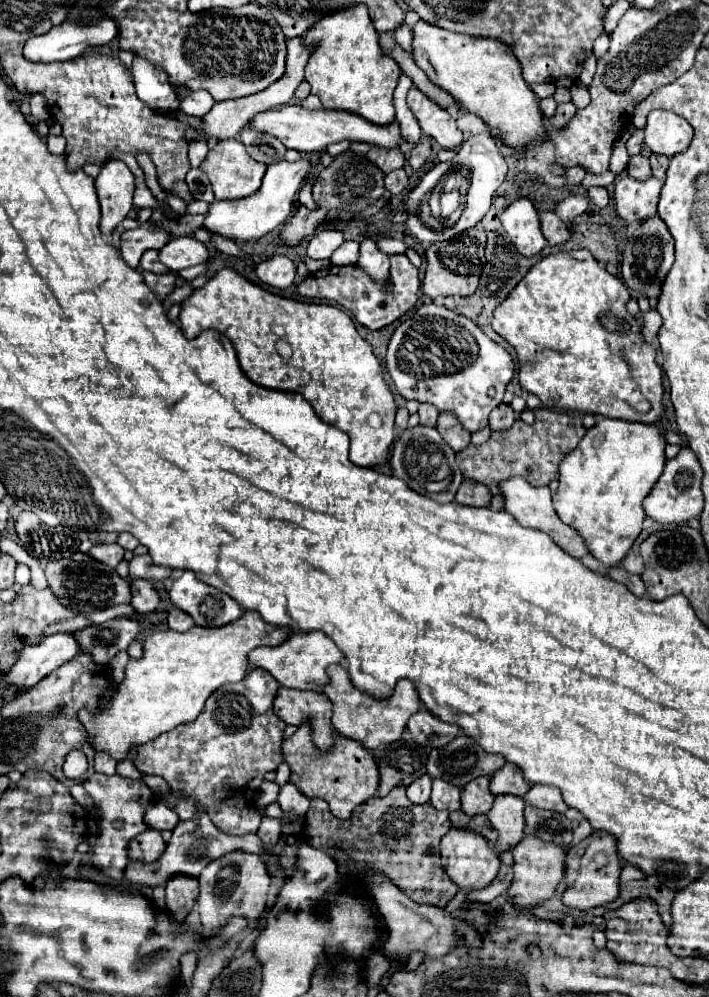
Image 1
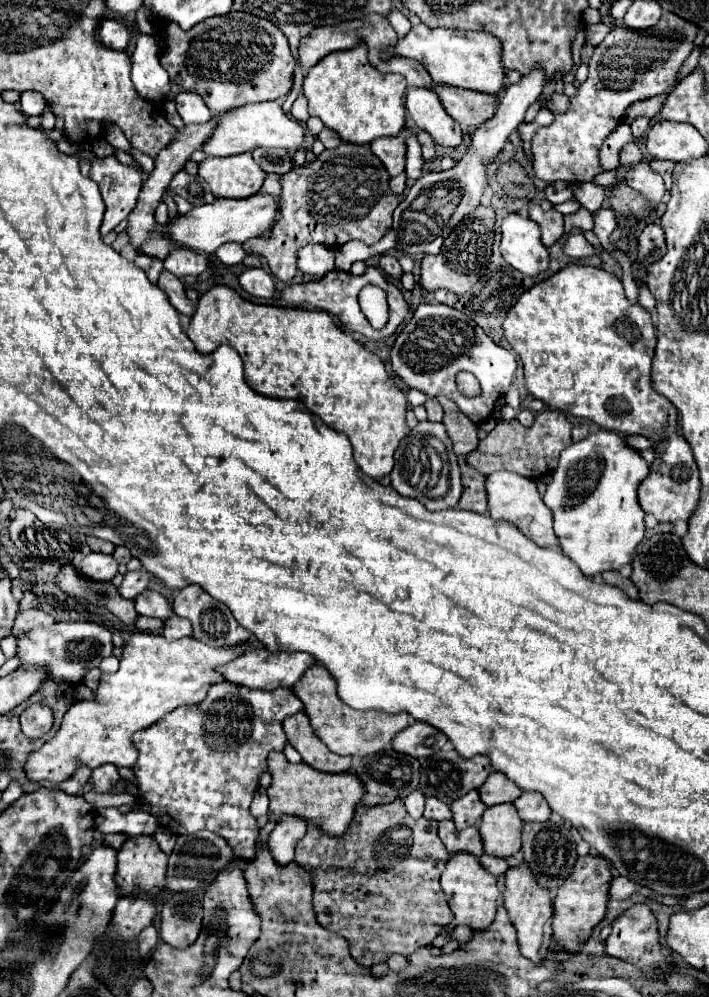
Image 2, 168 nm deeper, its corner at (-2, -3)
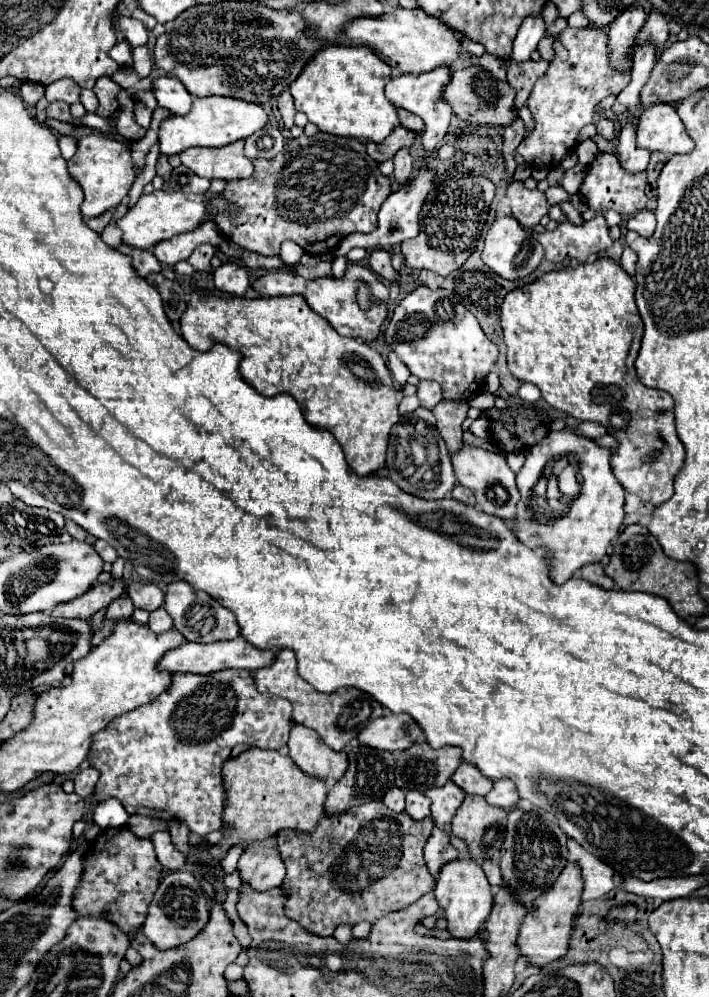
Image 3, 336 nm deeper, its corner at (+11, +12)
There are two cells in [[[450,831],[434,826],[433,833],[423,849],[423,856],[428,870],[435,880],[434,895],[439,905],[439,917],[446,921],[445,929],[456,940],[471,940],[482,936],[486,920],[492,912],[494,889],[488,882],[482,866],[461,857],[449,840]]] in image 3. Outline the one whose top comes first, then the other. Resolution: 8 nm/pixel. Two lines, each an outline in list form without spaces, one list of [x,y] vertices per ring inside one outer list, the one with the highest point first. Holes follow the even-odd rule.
[[[434,826],[433,833],[423,849],[423,856],[428,866],[428,870],[434,880],[439,877],[444,865],[460,858],[459,851],[455,849],[449,840],[450,831]]]
[[[460,857],[444,865],[439,877],[435,880],[434,895],[439,905],[439,917],[446,921],[445,929],[456,940],[471,940],[473,937],[482,936],[486,920],[492,912],[494,903],[494,889],[488,882],[482,866]]]

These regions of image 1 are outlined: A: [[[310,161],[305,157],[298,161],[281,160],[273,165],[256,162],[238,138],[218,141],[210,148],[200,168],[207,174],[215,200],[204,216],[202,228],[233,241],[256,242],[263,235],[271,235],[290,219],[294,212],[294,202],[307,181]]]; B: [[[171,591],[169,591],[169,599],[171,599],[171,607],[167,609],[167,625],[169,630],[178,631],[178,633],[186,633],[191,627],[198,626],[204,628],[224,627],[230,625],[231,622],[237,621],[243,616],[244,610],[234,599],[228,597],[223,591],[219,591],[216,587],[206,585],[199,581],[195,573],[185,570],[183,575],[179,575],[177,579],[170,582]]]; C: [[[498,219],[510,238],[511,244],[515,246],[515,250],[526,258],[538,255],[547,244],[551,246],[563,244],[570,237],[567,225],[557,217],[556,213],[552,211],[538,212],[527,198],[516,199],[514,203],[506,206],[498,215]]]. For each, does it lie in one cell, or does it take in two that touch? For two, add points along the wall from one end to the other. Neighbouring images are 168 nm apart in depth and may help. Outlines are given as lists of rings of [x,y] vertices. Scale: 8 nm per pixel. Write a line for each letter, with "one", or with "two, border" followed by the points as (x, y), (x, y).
A: two, border (268, 166), (263, 173), (258, 188), (251, 194), (238, 199), (215, 200)
B: two, border (171, 607), (180, 608), (190, 617), (195, 625)
C: two, border (539, 212), (540, 231), (547, 243)

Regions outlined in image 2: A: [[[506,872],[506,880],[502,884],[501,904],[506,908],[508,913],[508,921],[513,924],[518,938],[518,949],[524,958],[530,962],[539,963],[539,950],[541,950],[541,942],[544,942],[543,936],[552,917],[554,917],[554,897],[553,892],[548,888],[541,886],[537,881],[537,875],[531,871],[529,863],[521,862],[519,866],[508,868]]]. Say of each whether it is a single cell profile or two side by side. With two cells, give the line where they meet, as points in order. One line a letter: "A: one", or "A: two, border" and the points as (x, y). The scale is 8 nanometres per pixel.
A: one

